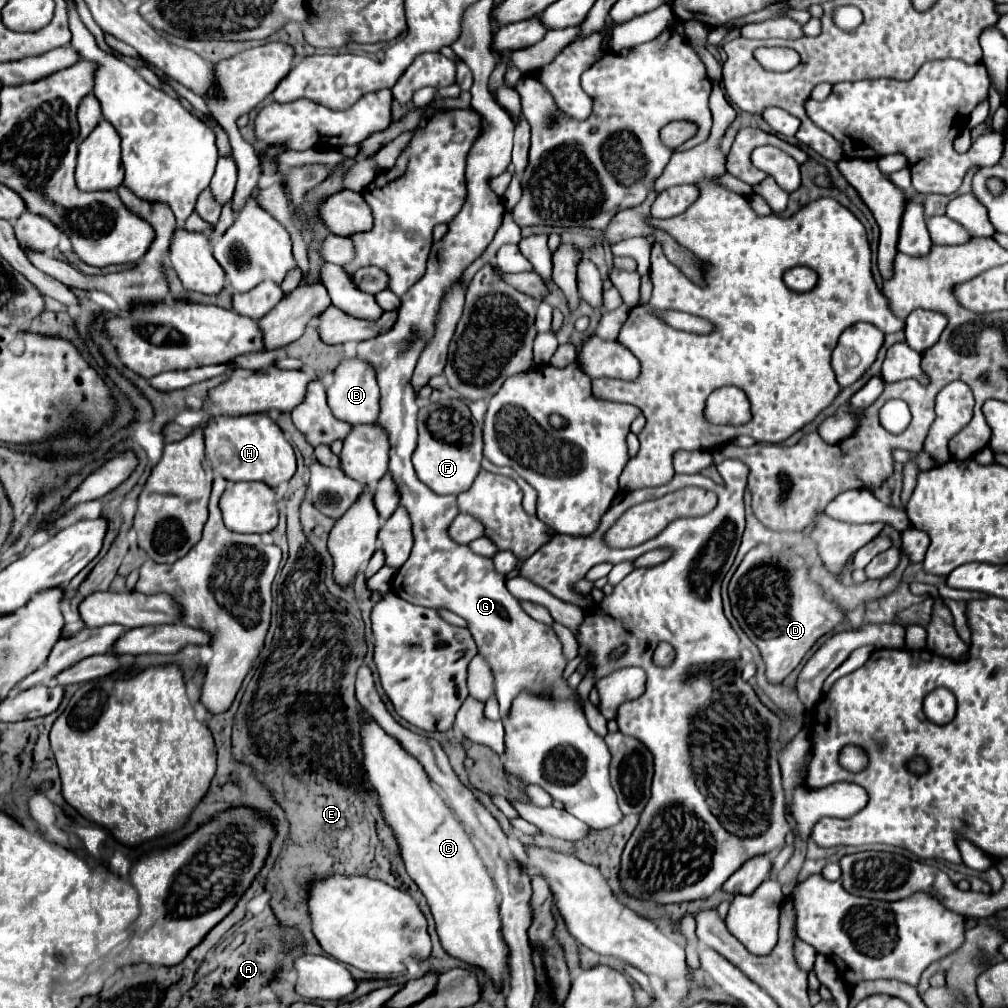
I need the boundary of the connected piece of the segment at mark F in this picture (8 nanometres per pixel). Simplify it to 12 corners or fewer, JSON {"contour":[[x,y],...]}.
{"contour":[[462,400],[418,412],[412,464],[434,494],[480,472],[482,428]]}

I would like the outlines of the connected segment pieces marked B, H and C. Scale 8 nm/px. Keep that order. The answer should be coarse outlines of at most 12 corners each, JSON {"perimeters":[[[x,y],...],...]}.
{"perimeters":[[[344,360],[328,388],[334,418],[374,424],[380,388],[372,366]],[[268,414],[212,416],[206,458],[276,488],[296,456]],[[376,722],[364,770],[444,950],[500,984],[498,892],[418,760]]]}

